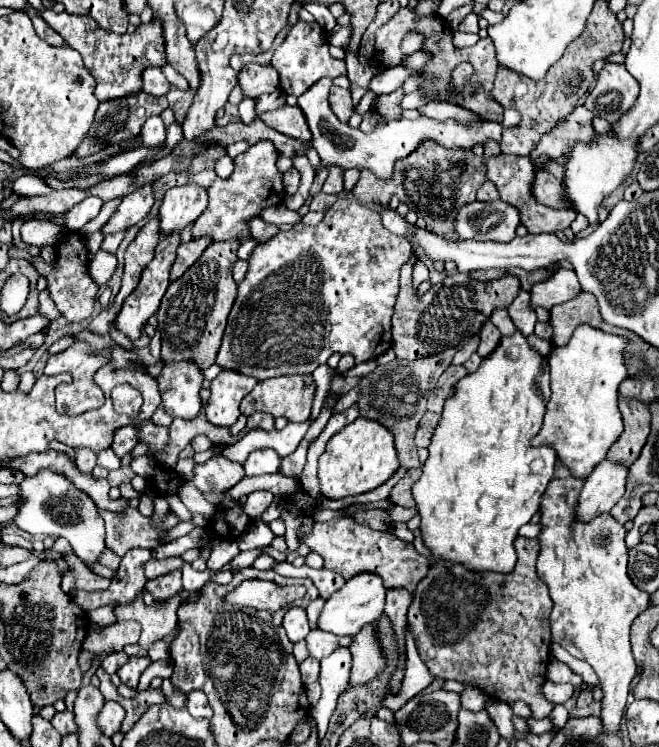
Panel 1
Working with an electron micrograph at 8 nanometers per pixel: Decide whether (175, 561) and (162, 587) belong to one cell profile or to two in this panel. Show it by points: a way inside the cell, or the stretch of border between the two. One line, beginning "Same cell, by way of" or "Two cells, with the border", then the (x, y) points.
Two cells, with the border (146, 579), (157, 579), (159, 576), (168, 575), (169, 572), (176, 571), (176, 569), (181, 569)

